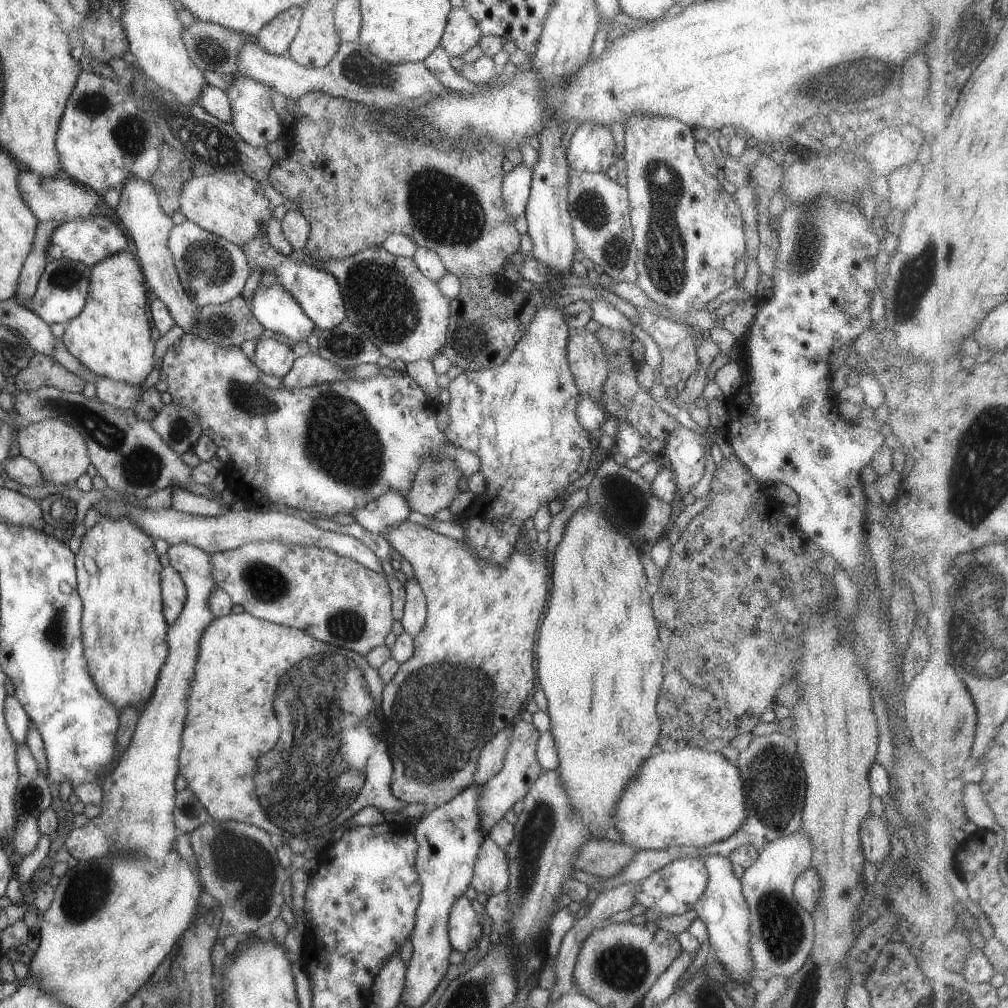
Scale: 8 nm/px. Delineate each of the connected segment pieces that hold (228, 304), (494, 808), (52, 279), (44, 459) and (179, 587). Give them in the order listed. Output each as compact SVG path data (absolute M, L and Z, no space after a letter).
M238 295L219 305L202 303L193 334L216 346L234 346L246 340L258 341L265 328L252 314L246 301Z
M518 719L513 725L512 738L504 756L502 770L493 776L484 786L478 798L478 816L480 816L480 832L484 839L489 836L492 826L511 810L515 802L524 800L530 787L543 773L540 762L536 760L536 747L540 736L539 730L532 724Z
M66 259L47 262L38 282L36 294L32 298L31 310L49 325L54 322L63 324L70 322L86 306L90 272L92 272L92 267L82 262L72 262Z
M56 418L29 423L28 426L20 429L18 444L20 454L40 468L46 484L58 486L74 483L90 468L88 446L82 434L74 426L60 422Z
M172 566L162 569L160 574L161 595L163 600L163 613L169 626L174 626L180 612L184 610L187 588L182 577Z

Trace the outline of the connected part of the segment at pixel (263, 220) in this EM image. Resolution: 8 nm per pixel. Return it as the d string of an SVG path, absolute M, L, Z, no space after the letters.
M242 171L194 176L180 193L180 211L198 226L236 244L246 246L264 231L272 218L273 206L263 192L264 184Z

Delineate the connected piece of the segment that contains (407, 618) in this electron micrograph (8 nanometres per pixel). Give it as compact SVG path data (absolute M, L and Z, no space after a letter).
M407 580L405 593L404 614L401 625L410 636L414 637L426 624L427 600L420 584L416 581Z

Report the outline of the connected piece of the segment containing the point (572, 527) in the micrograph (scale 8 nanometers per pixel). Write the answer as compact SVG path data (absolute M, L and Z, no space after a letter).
M578 508L576 514L568 520L568 528L564 532L564 540L560 542L558 550L552 555L550 569L552 574L552 594L549 595L550 602L545 610L546 616L542 620L542 626L539 626L537 639L536 654L538 654L538 685L544 690L547 698L547 713L550 717L550 732L554 736L556 742L556 750L558 752L560 772L560 784L566 790L566 796L570 798L570 806L574 814L580 814L584 824L588 824L588 830L594 839L610 839L617 841L618 834L610 826L610 820L616 817L616 808L618 802L626 790L626 786L636 778L636 774L640 772L644 760L652 754L652 748L658 744L660 738L660 718L656 714L656 704L658 704L658 694L660 694L660 686L664 680L664 650L660 646L660 636L658 636L658 626L656 626L656 618L650 606L650 592L646 590L646 573L644 566L640 562L640 554L632 545L632 541L626 536L618 533L605 515L602 515L590 508Z

